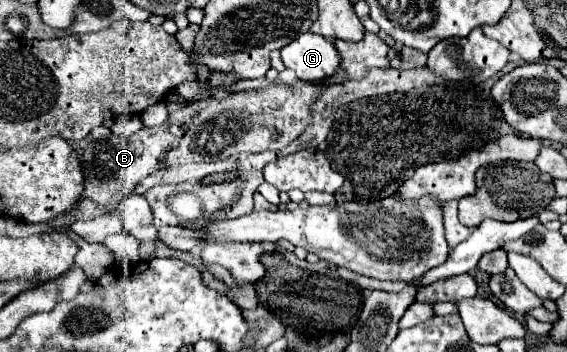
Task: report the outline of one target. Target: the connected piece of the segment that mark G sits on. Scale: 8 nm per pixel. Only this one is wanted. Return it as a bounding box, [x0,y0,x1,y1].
[280,32,340,82]

